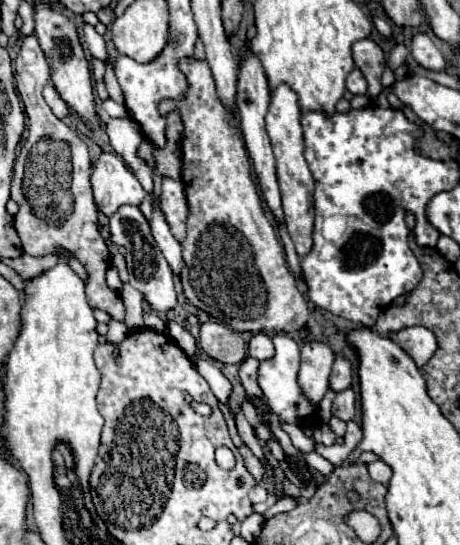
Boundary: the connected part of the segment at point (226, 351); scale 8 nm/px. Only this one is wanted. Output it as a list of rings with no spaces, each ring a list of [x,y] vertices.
[[[205,322],[201,324],[199,346],[205,354],[219,362],[239,364],[247,356],[247,344],[239,332],[231,330],[221,322]]]

